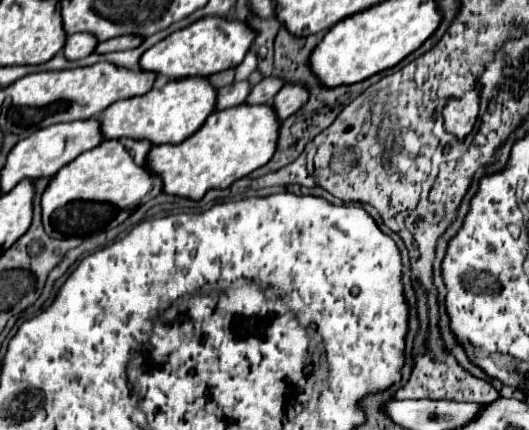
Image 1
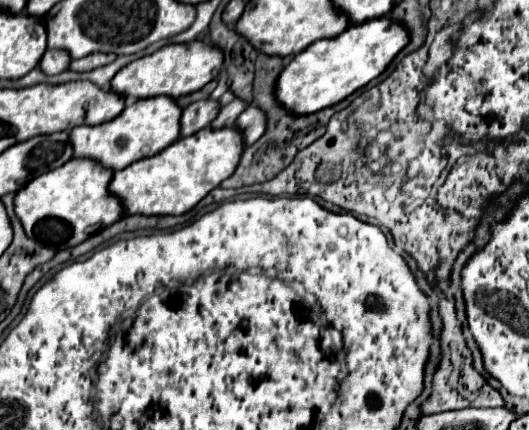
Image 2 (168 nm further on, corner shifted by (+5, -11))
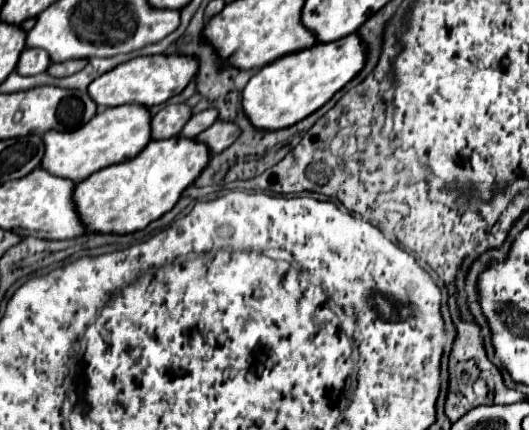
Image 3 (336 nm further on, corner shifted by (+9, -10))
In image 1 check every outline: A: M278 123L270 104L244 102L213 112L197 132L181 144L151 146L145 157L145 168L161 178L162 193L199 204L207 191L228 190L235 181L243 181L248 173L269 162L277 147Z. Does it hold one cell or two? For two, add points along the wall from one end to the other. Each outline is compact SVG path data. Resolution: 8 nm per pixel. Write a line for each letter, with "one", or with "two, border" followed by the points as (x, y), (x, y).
A: one

